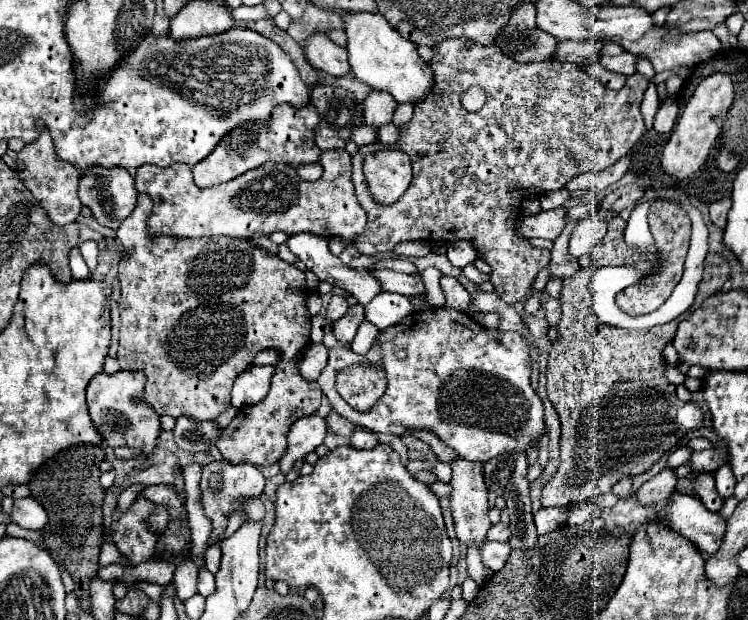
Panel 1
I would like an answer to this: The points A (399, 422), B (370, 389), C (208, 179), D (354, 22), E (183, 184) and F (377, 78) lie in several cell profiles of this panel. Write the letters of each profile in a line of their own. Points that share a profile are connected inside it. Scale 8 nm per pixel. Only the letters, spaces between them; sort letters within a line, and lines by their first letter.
A
B
C
D F
E

